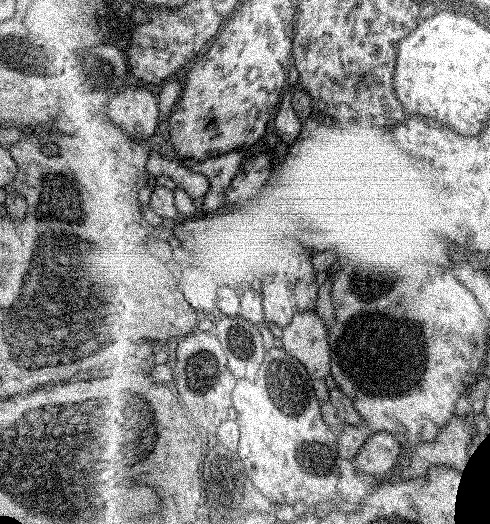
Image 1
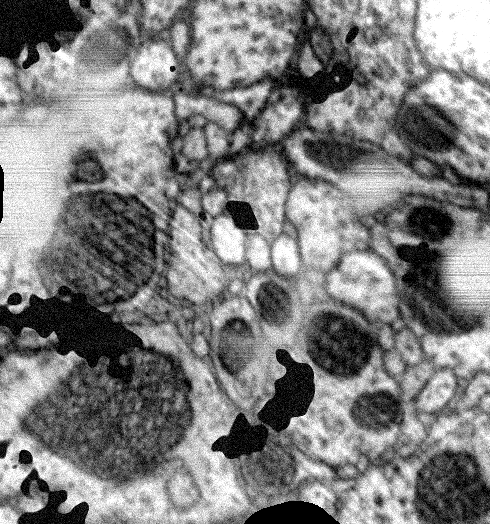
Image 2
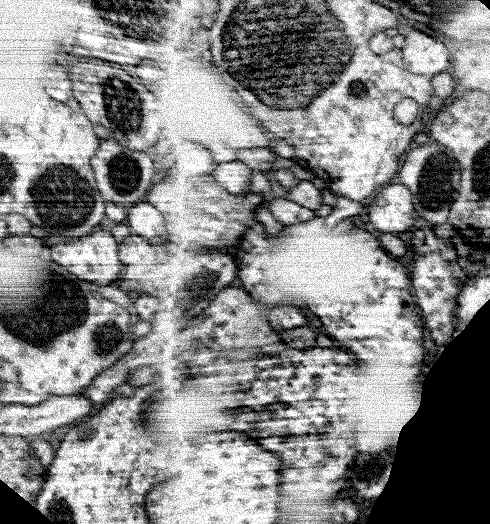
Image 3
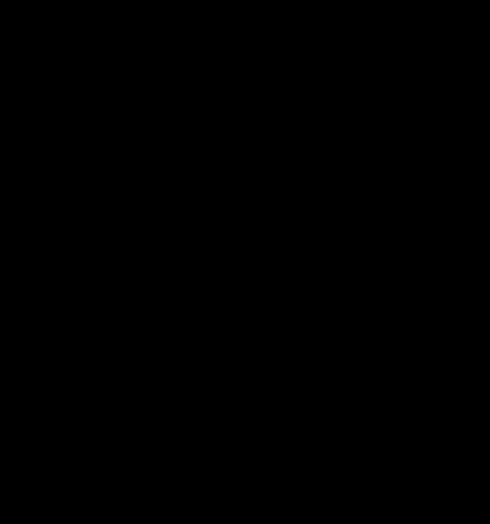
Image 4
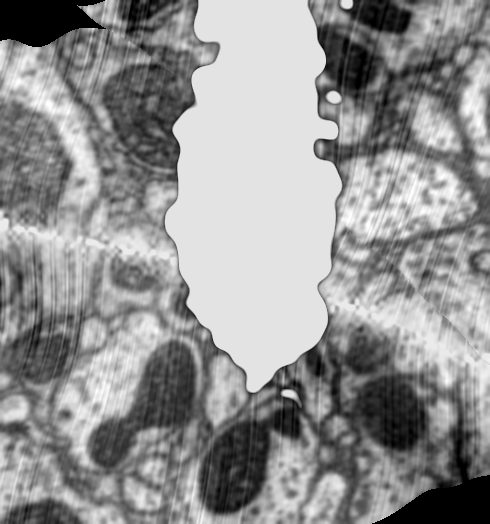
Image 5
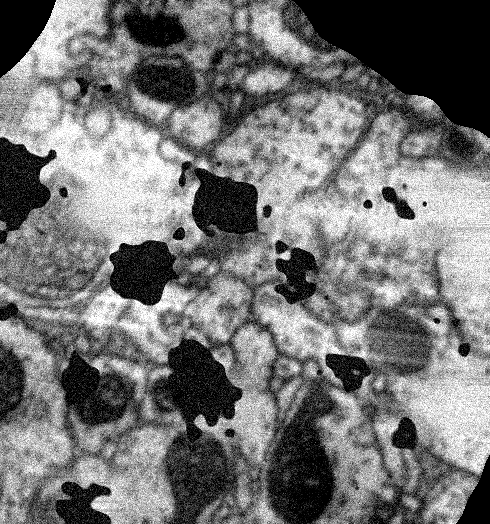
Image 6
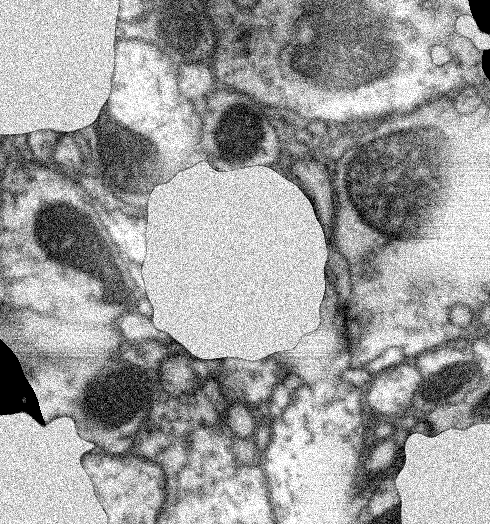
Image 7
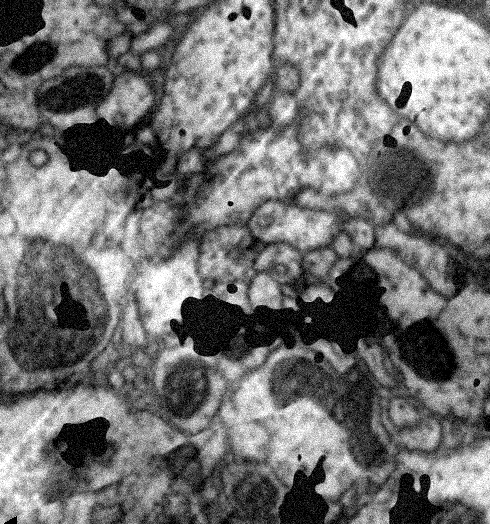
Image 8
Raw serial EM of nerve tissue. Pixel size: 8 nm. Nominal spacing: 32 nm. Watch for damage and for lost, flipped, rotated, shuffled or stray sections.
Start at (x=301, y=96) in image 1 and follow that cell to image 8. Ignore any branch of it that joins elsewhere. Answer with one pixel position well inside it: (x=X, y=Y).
(x=287, y=77)

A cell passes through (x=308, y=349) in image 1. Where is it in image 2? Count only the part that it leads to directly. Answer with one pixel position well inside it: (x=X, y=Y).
(x=360, y=282)

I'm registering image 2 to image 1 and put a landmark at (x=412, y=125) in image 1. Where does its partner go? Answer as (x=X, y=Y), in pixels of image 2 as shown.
(x=436, y=78)

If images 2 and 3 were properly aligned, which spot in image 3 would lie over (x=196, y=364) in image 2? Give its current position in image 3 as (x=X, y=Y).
(x=135, y=55)

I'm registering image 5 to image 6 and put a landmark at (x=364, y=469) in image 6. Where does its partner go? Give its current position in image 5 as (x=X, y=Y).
(x=286, y=498)

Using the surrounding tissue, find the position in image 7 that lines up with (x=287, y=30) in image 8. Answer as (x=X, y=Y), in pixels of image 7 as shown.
(x=257, y=504)

